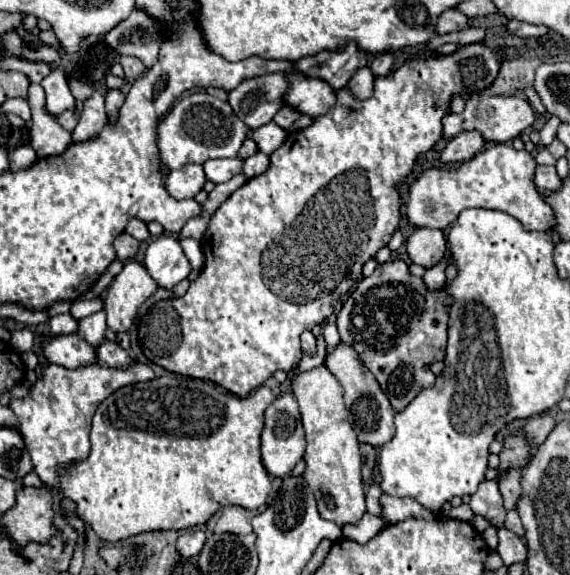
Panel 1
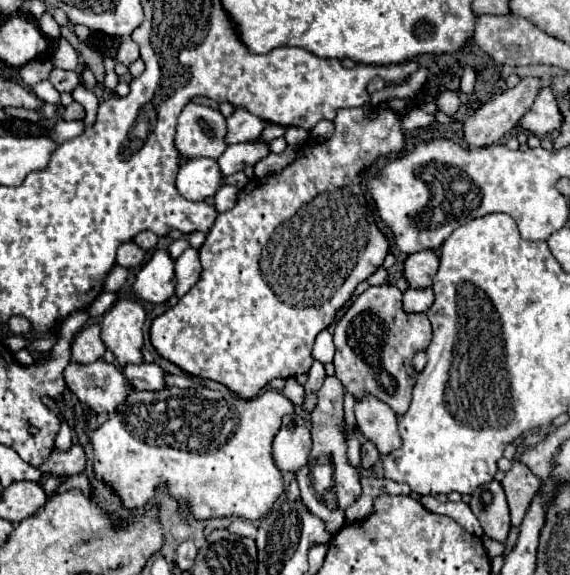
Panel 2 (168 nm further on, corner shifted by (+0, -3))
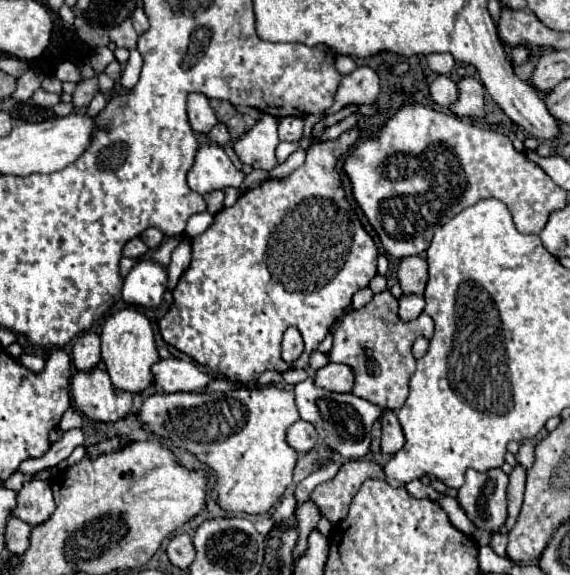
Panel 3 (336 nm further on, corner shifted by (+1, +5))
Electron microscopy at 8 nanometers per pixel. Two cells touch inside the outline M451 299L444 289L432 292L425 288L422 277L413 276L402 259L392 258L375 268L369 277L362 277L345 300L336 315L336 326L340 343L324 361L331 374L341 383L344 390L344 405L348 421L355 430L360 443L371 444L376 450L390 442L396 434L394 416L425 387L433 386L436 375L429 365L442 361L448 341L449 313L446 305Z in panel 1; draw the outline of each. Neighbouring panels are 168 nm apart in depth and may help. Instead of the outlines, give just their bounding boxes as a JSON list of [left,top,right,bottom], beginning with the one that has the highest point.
[[336,258,450,413],[324,343,396,450]]

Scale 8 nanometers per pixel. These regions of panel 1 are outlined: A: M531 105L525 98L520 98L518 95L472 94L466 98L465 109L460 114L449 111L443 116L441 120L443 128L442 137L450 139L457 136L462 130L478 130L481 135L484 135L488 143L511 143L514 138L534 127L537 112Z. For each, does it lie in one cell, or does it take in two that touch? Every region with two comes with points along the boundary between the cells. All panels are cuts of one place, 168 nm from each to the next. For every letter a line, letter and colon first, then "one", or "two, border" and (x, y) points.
A: one

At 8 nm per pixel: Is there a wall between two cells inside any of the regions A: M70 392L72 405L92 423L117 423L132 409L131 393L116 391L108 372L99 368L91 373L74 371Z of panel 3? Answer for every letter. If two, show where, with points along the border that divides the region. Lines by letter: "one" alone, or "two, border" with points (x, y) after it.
A: one

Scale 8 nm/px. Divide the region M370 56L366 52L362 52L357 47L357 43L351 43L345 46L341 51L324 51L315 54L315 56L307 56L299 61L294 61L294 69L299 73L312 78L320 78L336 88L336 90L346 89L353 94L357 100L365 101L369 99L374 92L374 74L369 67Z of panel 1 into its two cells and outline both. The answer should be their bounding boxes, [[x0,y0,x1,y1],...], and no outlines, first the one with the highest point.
[[294,41,370,91],[345,65,374,101]]

